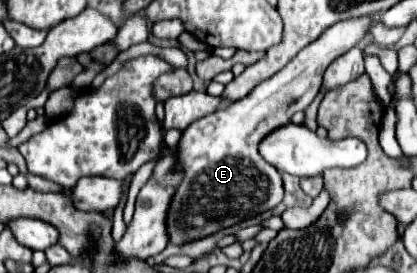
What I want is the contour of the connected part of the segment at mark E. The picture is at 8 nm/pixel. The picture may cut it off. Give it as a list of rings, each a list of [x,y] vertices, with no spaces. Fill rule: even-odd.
[[[370,16],[336,22],[320,38],[296,54],[280,72],[258,84],[246,98],[214,110],[192,122],[182,132],[176,146],[176,170],[184,174],[166,214],[170,244],[182,246],[206,238],[218,230],[230,228],[250,216],[276,208],[282,198],[282,176],[258,154],[258,142],[264,134],[290,122],[292,114],[304,110],[320,90],[324,70],[338,56],[354,48],[368,34]]]

